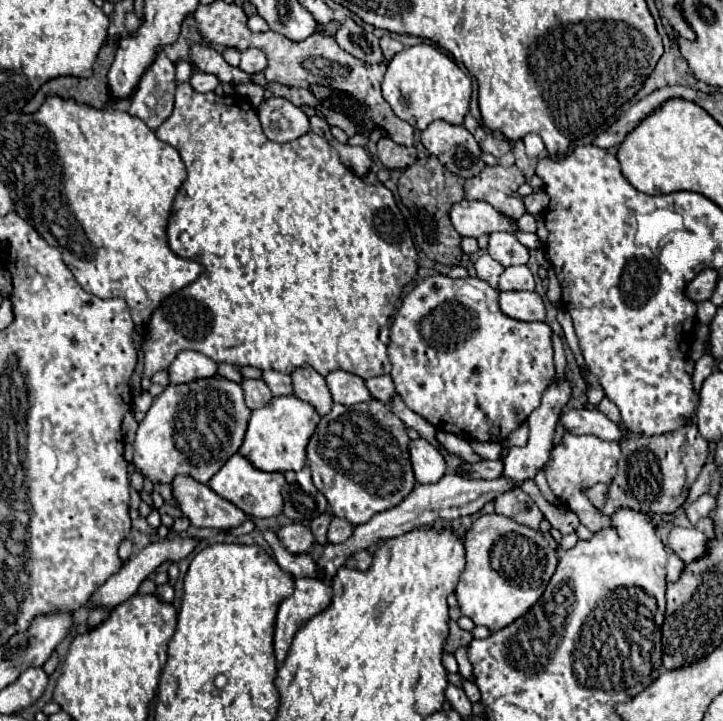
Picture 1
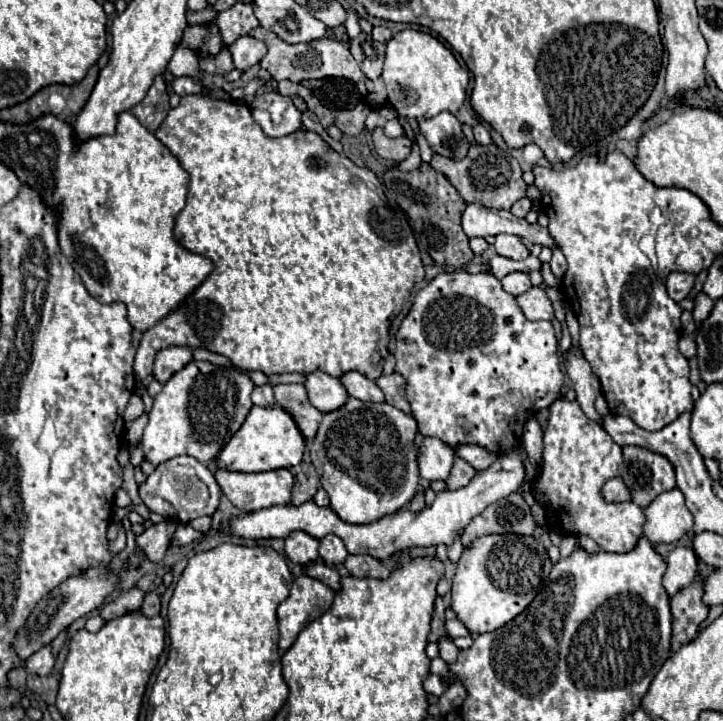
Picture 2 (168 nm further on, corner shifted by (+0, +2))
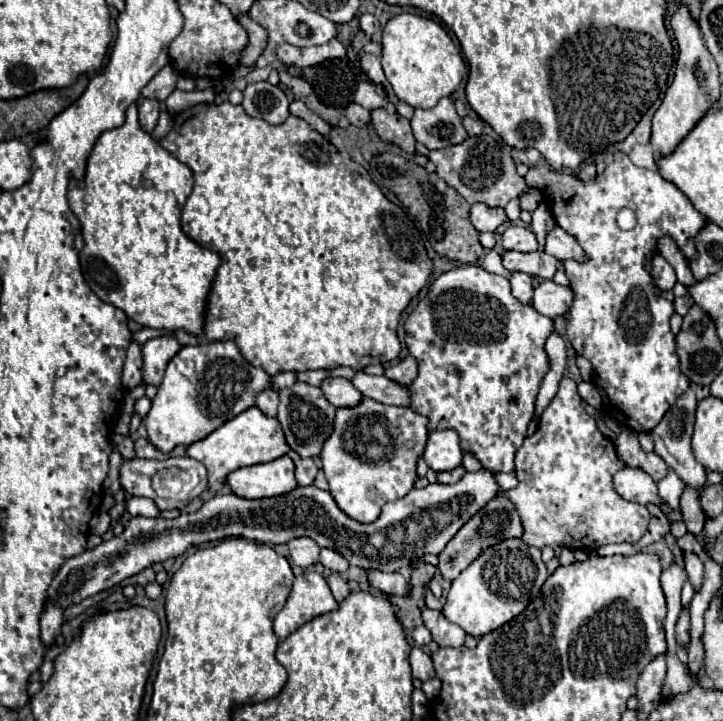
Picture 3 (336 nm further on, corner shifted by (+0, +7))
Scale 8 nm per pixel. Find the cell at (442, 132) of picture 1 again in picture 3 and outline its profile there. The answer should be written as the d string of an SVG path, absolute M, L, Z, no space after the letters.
M444 96L434 108L414 108L414 116L410 120L414 138L424 144L428 150L448 148L452 144L460 144L468 138L462 128L462 120L456 114L452 98Z

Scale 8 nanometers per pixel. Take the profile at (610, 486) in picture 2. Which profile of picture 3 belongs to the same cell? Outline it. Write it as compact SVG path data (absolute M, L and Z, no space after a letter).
M624 466L614 474L616 492L630 502L638 504L656 504L664 514L670 514L670 508L658 496L658 486L652 476L648 476L642 468Z

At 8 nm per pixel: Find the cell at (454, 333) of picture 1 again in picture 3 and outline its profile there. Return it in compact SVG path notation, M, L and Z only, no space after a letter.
M480 266L448 270L440 274L430 288L428 300L420 302L406 322L406 346L420 364L418 378L410 384L410 408L426 416L432 430L456 430L462 450L474 454L482 468L490 472L512 472L514 452L524 442L540 382L548 372L544 342L552 334L554 322L532 306L518 304L510 292L510 282Z

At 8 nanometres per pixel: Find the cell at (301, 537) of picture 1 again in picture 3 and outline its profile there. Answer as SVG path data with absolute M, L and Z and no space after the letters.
M294 538L288 542L288 548L290 548L292 562L300 568L310 568L318 562L320 546L310 538Z

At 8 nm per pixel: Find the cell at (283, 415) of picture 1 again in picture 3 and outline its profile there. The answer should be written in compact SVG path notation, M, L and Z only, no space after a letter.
M256 406L244 410L242 414L234 416L232 420L228 420L226 424L222 424L214 432L210 432L206 438L192 442L186 448L188 458L194 458L204 464L204 468L208 472L208 490L210 492L218 492L224 486L226 476L230 472L234 472L242 466L272 462L288 452L290 452L290 448L282 436L282 428L280 428L278 420L264 416Z

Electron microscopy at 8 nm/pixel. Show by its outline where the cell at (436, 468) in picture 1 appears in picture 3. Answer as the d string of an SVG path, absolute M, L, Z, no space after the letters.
M432 430L424 450L426 464L436 470L454 470L462 464L462 448L456 430Z

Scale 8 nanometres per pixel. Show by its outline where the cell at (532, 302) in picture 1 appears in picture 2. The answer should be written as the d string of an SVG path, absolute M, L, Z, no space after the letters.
M530 287L530 291L516 297L516 303L530 321L552 319L554 317L552 303L546 297L546 291L542 287Z

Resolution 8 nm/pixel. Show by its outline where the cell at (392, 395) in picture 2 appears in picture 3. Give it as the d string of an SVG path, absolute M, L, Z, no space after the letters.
M406 356L404 360L400 360L398 364L390 366L386 370L386 376L398 384L406 384L410 386L412 380L418 376L418 362L414 356Z

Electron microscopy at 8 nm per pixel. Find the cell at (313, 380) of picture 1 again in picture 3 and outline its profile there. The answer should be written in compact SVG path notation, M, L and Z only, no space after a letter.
M328 378L322 382L322 392L336 408L352 408L362 402L362 392L348 378Z

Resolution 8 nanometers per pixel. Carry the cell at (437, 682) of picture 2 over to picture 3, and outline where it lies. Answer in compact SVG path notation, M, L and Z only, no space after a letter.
M412 646L408 652L408 660L412 666L412 676L418 680L430 680L434 678L434 666L432 666L432 658L430 654L426 654L424 650L420 650L418 646Z

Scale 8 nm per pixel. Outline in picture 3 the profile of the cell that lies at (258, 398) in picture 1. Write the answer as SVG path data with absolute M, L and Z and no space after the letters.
M276 390L260 392L260 394L258 394L258 402L256 402L256 406L260 408L262 414L274 418L276 412L278 412L278 392L276 392Z

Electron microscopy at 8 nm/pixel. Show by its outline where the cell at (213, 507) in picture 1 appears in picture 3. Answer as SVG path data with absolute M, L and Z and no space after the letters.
M186 456L168 458L168 460L142 460L142 458L126 460L124 458L118 480L124 492L128 492L130 496L152 498L160 510L172 510L172 508L182 510L192 498L198 498L208 488L204 466L198 460L192 460Z

